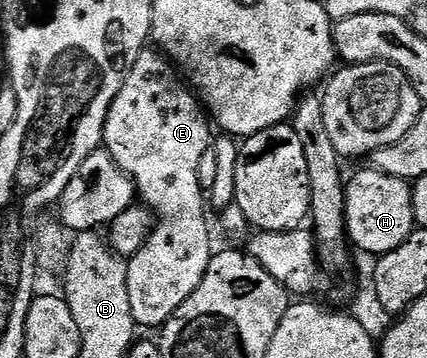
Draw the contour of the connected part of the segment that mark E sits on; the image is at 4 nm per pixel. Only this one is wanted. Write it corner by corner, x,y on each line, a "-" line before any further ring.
145,48
138,60
134,60
118,96
110,104
102,143
118,168
122,168
122,172
126,172
136,183
139,201
158,216
146,244
142,244
133,258
127,259
130,310
137,327
164,327
174,312
190,300
194,288
202,284
202,276
206,276
214,247
208,235
208,218
204,215
206,192
198,180
198,164
202,164
202,156
210,149
208,126
210,118
201,99
189,89
177,67
159,49

